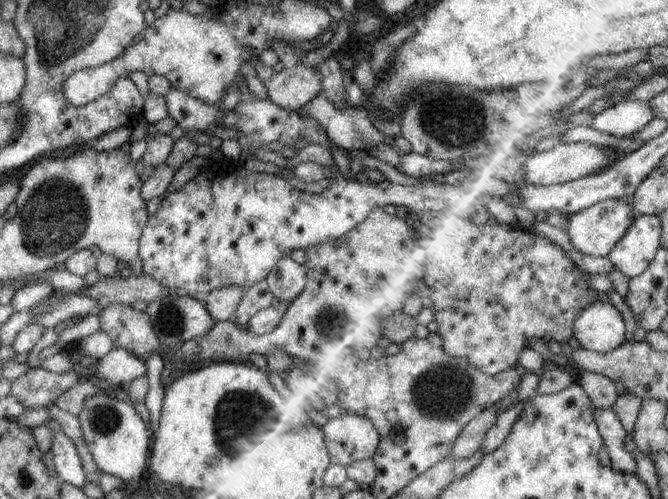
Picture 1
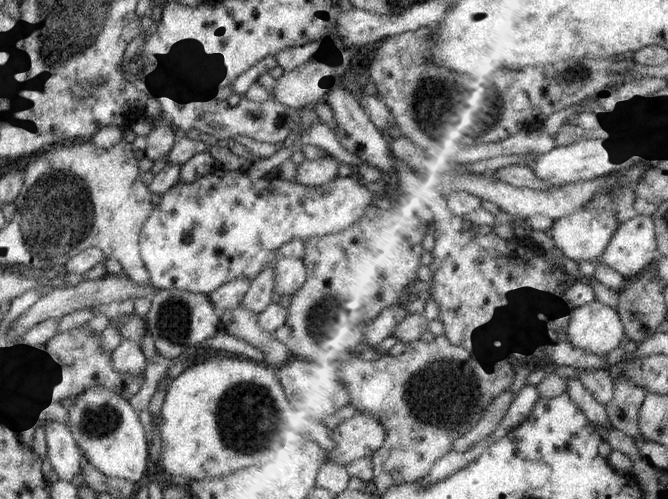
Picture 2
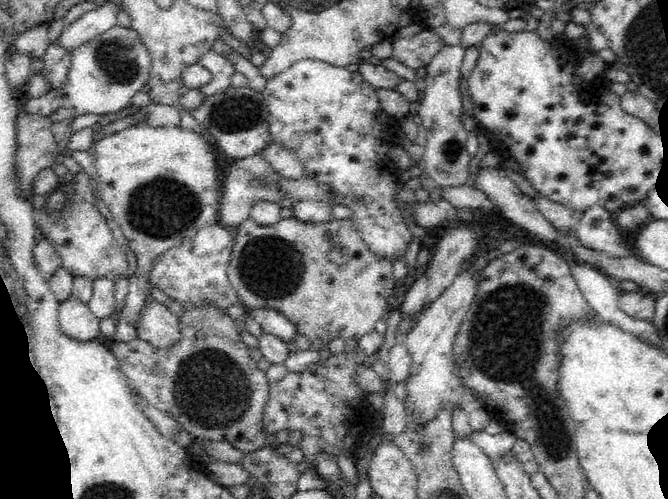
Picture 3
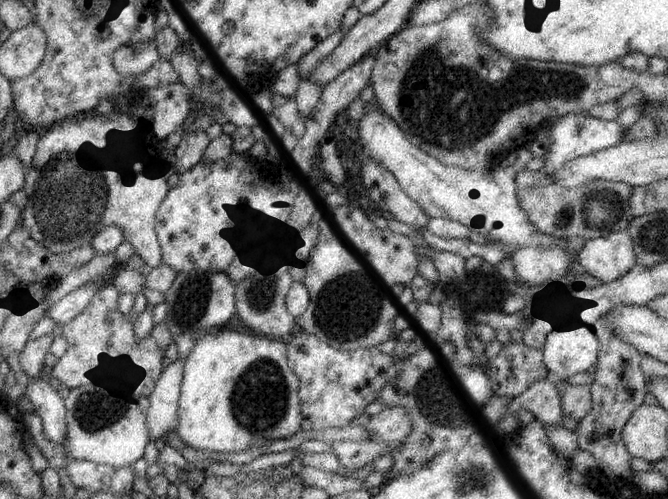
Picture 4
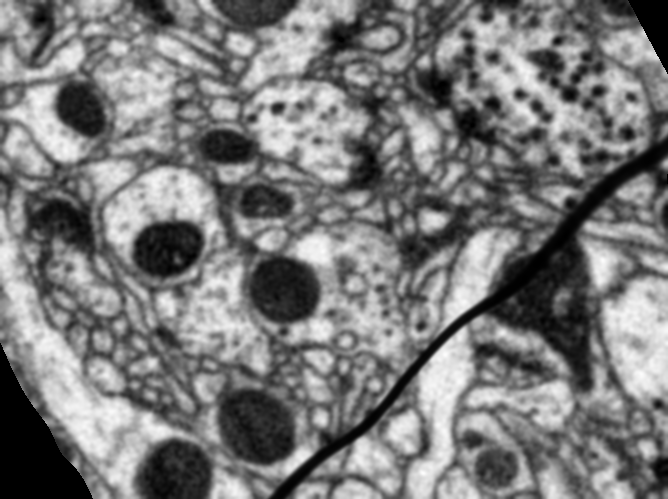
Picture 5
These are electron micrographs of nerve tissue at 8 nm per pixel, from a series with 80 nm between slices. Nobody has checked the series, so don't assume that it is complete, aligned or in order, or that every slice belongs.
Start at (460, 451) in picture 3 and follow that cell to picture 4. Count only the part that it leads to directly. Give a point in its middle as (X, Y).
(642, 162)

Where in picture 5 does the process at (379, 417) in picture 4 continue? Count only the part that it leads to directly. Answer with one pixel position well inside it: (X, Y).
(207, 388)

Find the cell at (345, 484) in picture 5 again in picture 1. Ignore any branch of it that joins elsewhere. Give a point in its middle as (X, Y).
(599, 329)

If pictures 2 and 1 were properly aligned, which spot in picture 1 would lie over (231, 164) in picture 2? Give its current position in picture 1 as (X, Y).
(230, 165)

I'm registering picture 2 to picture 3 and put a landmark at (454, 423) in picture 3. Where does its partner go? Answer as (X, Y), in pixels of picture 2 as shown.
(535, 169)

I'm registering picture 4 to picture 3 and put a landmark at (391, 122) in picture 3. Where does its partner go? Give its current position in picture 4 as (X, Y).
(236, 155)

